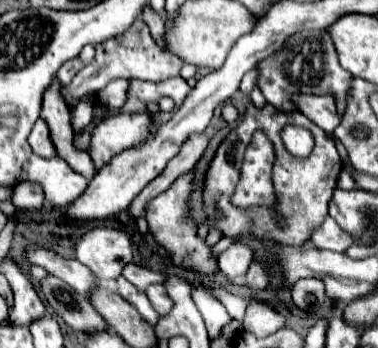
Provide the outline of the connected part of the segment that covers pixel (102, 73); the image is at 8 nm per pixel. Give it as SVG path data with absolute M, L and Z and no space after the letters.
M137 19L123 35L95 45L95 59L87 67L83 67L67 87L61 87L61 97L81 97L87 93L97 93L109 81L119 77L141 81L165 81L169 77L179 75L181 65L183 61L177 55L157 47L149 33L149 27L141 19Z

